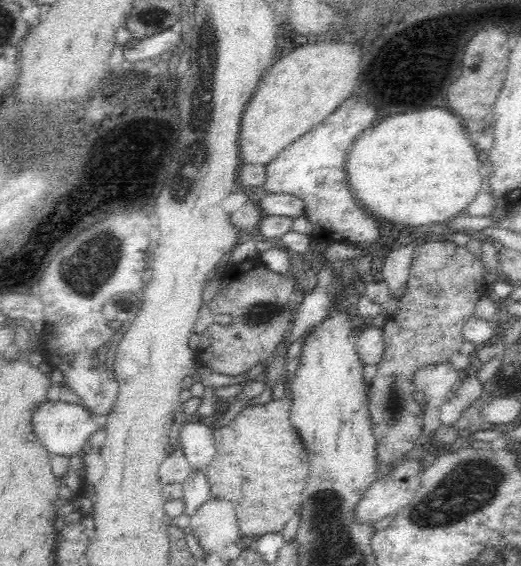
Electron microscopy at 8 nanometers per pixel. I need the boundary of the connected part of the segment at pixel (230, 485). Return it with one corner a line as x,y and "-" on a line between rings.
283,398
266,404
249,405
227,425
213,429
216,454
205,470
212,498
224,498
233,504
237,525
243,536
257,536
283,530
289,518
301,506
301,494
309,476
307,448
290,418
292,400

